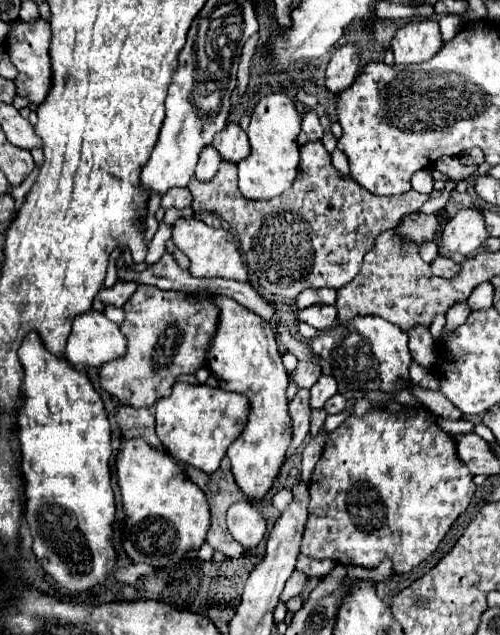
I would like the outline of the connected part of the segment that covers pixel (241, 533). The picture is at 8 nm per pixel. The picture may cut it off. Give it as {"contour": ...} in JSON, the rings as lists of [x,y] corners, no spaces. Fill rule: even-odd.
{"contour":[[[235,502],[227,510],[227,526],[231,536],[247,550],[255,548],[265,536],[265,520],[249,502]]]}

